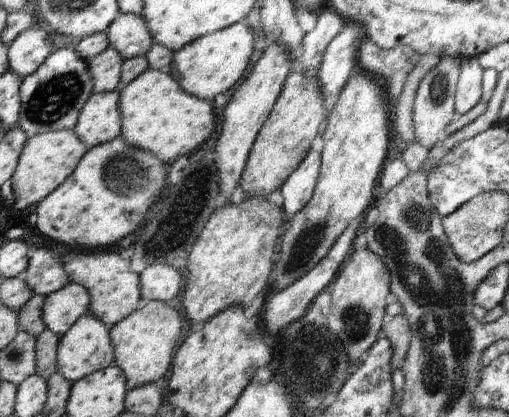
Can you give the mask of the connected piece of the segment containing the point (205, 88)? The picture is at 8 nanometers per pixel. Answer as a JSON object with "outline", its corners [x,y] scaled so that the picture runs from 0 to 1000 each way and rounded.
{"outline":[[[472,50],[448,67],[401,84],[340,125],[334,180],[354,211],[393,240],[415,245],[424,225],[440,225],[475,192],[499,120],[497,72]]]}

